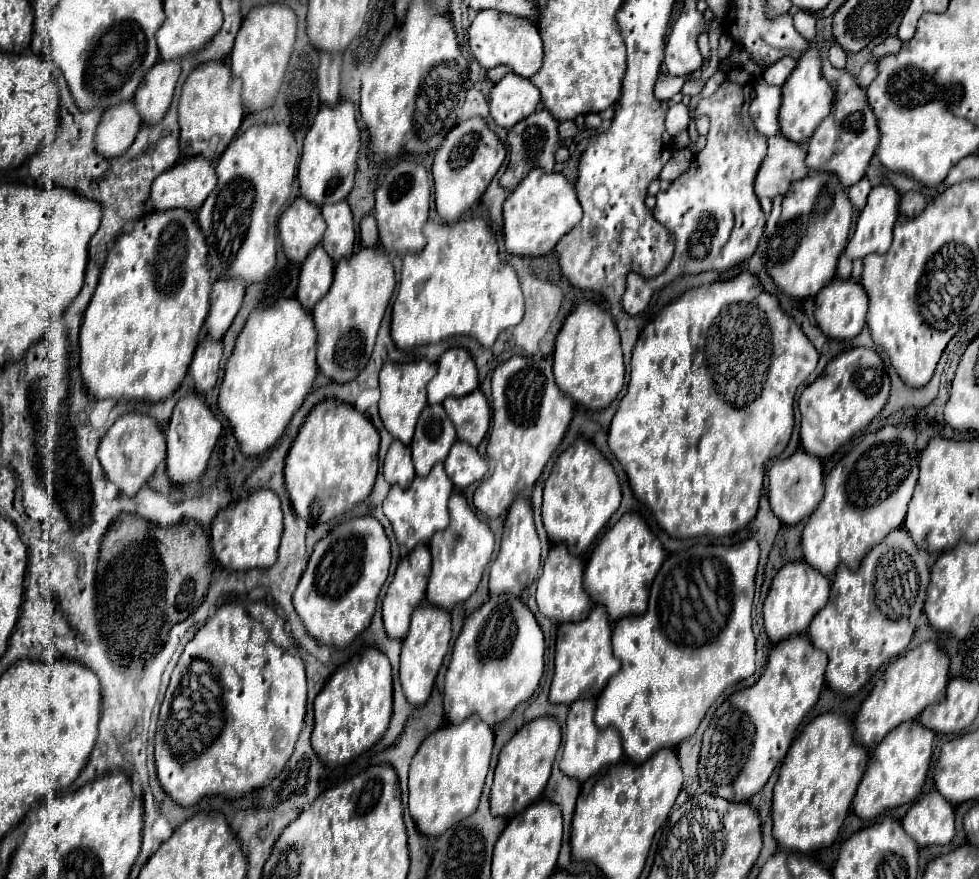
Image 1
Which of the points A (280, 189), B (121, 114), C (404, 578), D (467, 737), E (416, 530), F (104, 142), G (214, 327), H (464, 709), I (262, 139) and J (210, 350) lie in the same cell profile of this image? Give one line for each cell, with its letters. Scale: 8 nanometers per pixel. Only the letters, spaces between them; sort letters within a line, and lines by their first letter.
A I
B F
C
D
E
G
H
J

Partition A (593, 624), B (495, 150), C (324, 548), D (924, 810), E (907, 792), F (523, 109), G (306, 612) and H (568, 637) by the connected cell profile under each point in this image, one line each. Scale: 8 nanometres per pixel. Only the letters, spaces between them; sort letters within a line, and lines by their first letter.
A H
B
C G
D
E
F

